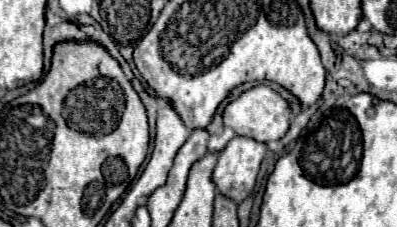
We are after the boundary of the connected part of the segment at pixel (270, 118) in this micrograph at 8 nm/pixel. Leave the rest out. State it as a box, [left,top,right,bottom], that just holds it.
[223,85,291,143]

